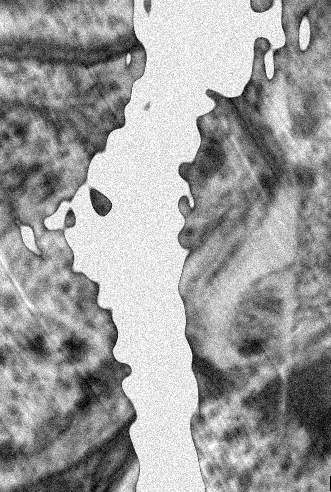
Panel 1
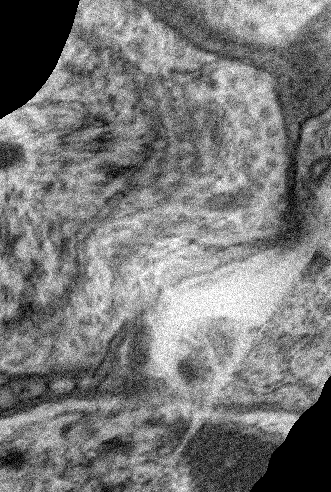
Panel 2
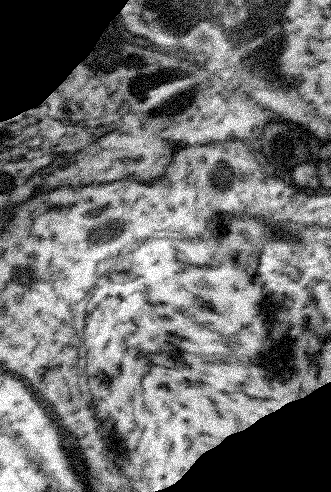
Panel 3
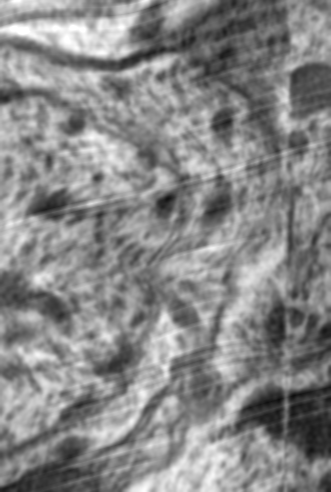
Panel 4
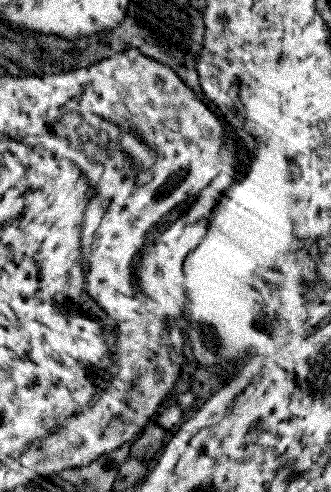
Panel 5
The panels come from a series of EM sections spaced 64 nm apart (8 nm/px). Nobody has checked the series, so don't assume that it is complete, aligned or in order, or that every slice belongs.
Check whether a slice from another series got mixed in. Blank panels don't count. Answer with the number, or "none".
none

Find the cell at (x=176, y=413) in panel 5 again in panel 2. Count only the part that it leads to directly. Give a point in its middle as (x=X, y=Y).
(x=61, y=386)

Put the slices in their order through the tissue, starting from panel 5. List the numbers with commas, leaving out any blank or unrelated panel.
5, 2, 1, 4, 3

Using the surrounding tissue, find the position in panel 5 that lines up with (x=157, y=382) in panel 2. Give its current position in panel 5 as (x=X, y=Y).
(x=245, y=356)

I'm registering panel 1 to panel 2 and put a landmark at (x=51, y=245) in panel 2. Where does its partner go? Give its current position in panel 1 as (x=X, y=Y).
(x=70, y=318)

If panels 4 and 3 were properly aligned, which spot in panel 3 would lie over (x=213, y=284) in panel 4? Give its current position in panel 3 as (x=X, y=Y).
(x=181, y=168)

